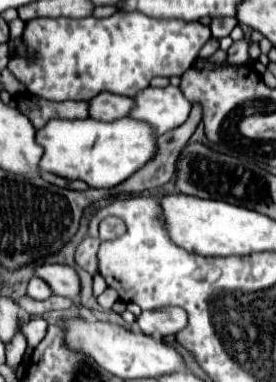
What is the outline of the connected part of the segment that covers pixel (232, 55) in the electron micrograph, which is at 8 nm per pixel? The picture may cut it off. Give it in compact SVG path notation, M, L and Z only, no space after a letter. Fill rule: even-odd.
M249 32L245 34L245 38L243 38L241 42L233 42L233 46L227 50L227 60L221 64L221 68L247 64L247 62L249 62L249 56L247 56L247 42L249 42Z

